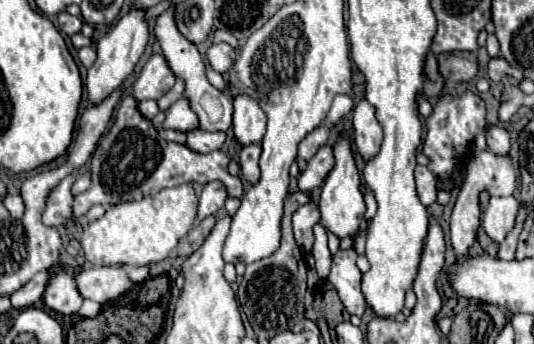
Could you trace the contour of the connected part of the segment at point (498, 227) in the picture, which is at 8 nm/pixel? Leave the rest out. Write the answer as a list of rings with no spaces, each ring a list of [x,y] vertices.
[[[490,197],[490,203],[482,215],[484,231],[496,241],[504,241],[506,233],[512,229],[518,213],[518,199],[516,197]]]

